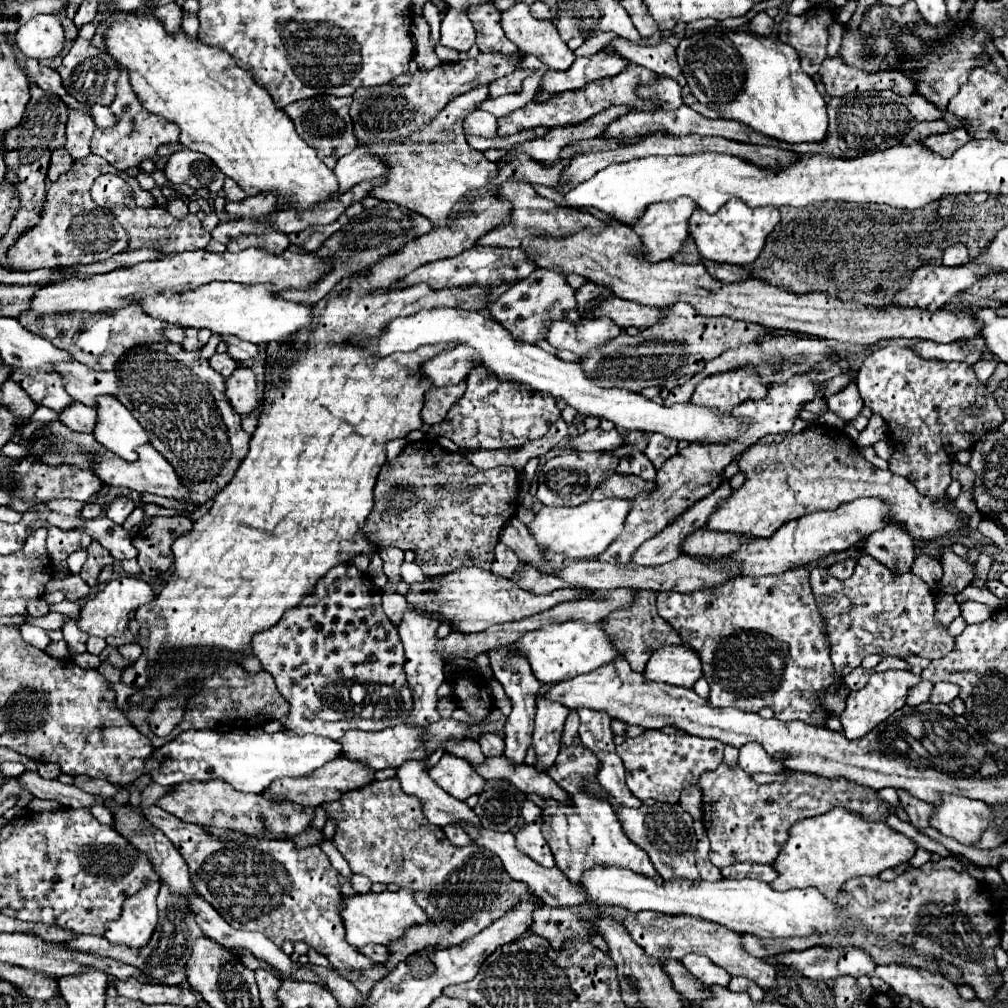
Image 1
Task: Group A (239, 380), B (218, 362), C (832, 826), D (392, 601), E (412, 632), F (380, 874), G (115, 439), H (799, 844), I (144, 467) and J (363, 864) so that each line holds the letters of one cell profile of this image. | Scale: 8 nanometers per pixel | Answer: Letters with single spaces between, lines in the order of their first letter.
A
B
C H
D
E
F J
G
I

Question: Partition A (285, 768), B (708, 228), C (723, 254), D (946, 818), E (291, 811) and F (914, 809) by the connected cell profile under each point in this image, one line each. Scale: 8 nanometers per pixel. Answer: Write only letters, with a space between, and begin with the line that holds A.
A
B C
D
E
F

